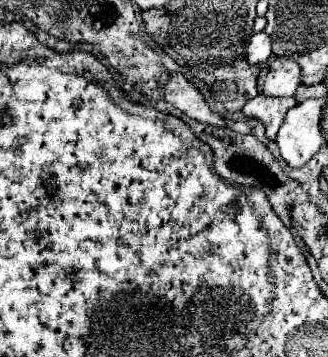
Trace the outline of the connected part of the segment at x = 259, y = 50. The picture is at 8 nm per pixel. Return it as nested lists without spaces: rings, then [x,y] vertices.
[[[265,33],[253,35],[247,45],[247,57],[245,57],[247,63],[259,65],[265,63],[269,57],[271,57],[271,39]]]

